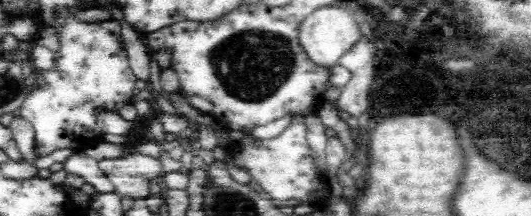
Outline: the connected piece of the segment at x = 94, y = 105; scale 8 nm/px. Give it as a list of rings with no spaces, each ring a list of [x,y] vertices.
[[[77,19],[69,21],[51,21],[45,23],[49,27],[55,27],[57,37],[61,41],[59,53],[55,53],[55,69],[41,73],[49,81],[49,87],[45,89],[33,89],[27,99],[21,105],[21,117],[33,125],[35,129],[35,157],[49,157],[55,151],[63,149],[87,149],[95,143],[101,143],[101,127],[97,125],[99,115],[97,113],[119,113],[125,105],[129,105],[129,99],[133,97],[135,89],[135,77],[129,67],[127,51],[121,43],[121,25],[117,21],[105,21],[101,25],[97,23],[79,23]]]

